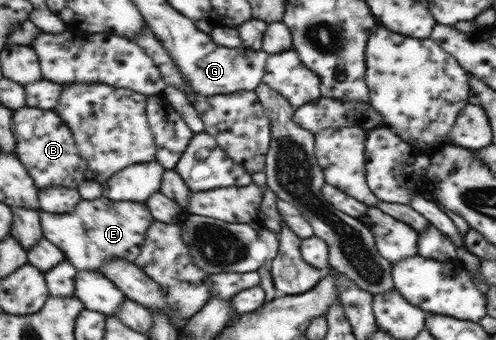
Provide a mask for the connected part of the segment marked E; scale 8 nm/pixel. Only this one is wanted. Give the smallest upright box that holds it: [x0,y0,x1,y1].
[39,197,155,272]

